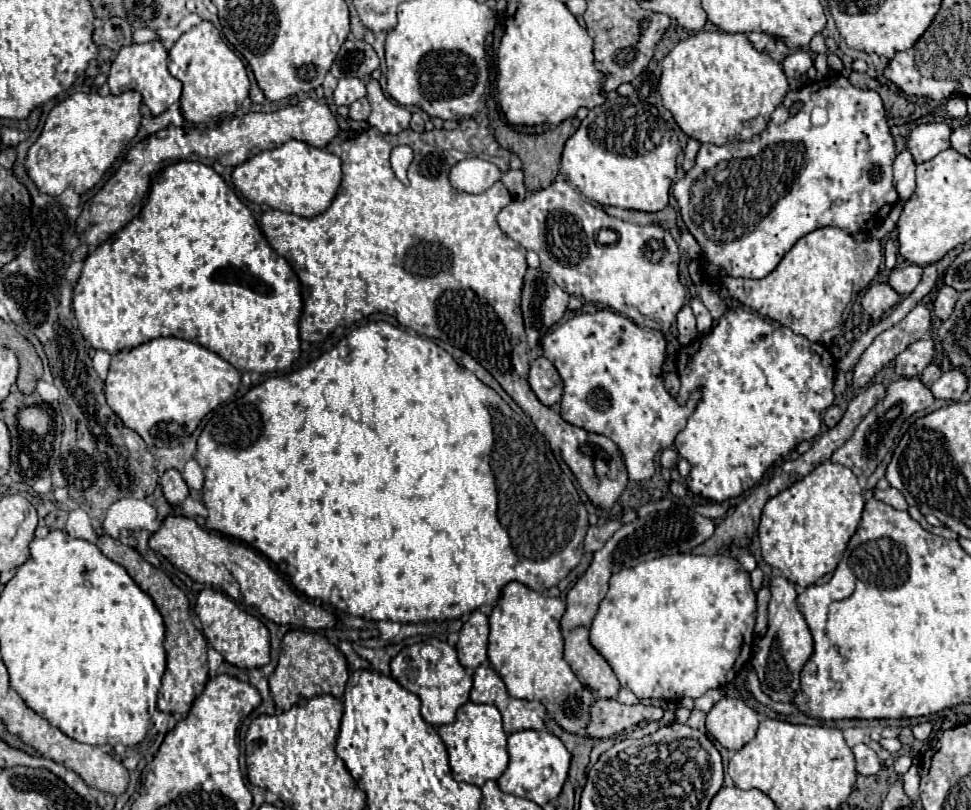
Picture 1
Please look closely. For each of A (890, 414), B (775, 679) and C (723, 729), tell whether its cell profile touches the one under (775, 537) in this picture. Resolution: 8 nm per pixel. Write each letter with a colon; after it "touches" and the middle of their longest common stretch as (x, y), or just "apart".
A: touches (845, 467)
B: touches (786, 578)
C: apart

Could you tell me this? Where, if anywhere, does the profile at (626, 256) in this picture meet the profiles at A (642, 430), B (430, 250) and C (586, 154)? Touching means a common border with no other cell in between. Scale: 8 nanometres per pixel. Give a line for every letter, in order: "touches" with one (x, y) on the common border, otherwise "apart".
A: touches (632, 320)
B: touches (504, 231)
C: touches (580, 191)

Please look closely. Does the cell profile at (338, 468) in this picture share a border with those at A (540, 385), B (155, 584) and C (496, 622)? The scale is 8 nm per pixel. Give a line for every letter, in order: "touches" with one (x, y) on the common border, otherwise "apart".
A: apart
B: apart
C: touches (523, 585)

